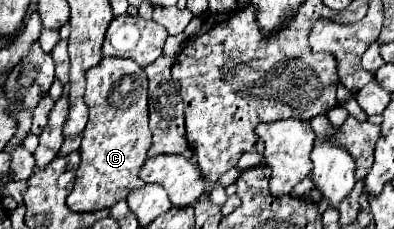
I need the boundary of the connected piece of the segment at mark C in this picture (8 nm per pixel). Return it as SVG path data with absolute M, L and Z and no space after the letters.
M102 58L98 66L86 72L84 100L90 108L90 120L84 128L80 146L82 164L76 172L74 190L66 200L74 212L110 208L124 200L130 190L144 186L138 172L152 146L148 128L148 82L144 70L136 62L126 58Z

